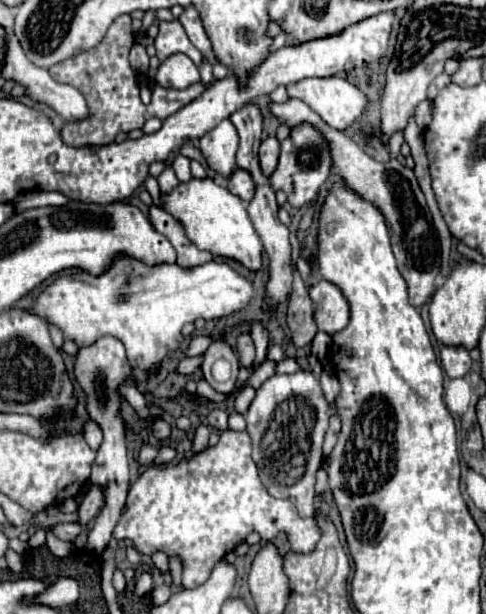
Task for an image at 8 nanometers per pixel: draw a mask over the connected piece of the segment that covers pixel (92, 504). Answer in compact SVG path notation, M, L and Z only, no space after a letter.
M93 485L87 491L87 495L83 497L83 501L81 501L79 509L77 509L77 515L79 515L77 523L79 525L87 525L91 519L97 517L97 513L99 513L101 507L103 507L103 489L97 487L97 485Z

